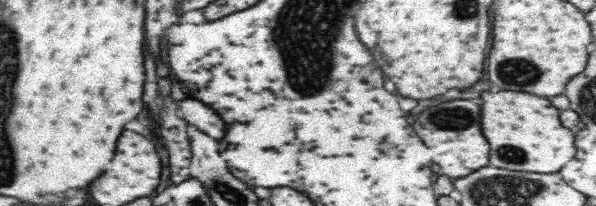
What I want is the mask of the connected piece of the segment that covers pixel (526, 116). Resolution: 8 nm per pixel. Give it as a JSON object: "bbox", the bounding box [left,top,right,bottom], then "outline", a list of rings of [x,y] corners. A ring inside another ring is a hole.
{"bbox":[480,92,576,173],"outline":[[[480,92],[480,126],[490,144],[490,162],[506,170],[555,173],[576,154],[575,134],[558,120],[550,100],[530,92]]]}

